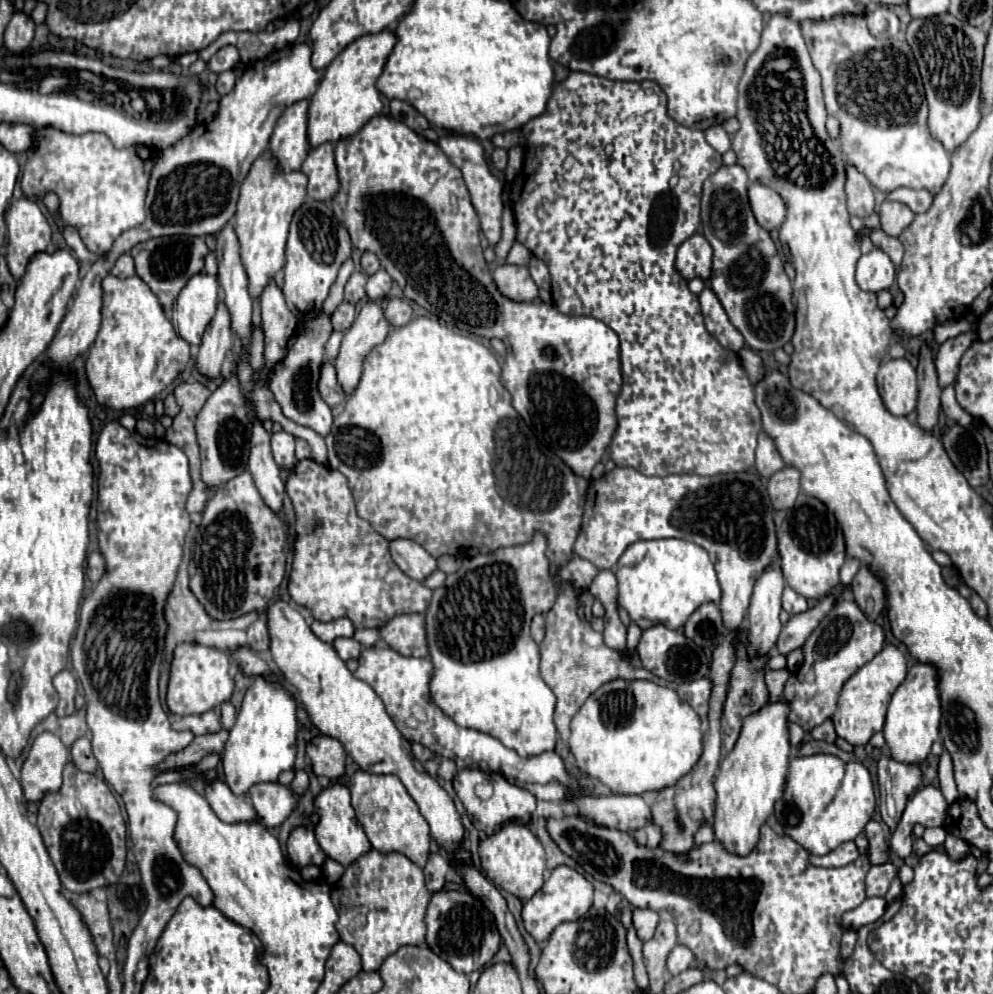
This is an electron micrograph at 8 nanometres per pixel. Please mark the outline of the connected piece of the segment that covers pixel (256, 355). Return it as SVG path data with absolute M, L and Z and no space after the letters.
M254 328L254 334L252 334L252 346L250 346L250 362L252 362L252 368L258 370L262 368L264 364L264 336L262 336L262 330L260 328Z

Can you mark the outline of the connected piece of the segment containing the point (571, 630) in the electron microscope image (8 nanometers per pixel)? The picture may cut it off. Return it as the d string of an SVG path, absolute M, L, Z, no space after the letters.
M562 584L560 586L560 594L556 598L556 604L546 614L546 638L540 644L540 654L542 654L540 674L542 674L544 682L552 688L556 698L558 698L556 710L554 710L554 724L556 724L558 734L560 734L562 740L568 740L568 736L570 736L570 720L578 712L578 708L584 704L584 700L594 690L598 690L602 684L606 684L606 682L610 682L614 678L622 678L622 680L640 678L640 680L650 680L650 682L674 688L674 690L678 690L680 698L684 702L688 702L698 712L698 716L702 720L708 718L710 694L712 694L712 686L714 686L710 678L700 678L700 680L676 686L676 684L672 684L668 680L662 680L662 678L654 676L646 668L632 668L624 654L608 648L604 644L604 640L602 640L602 634L594 632L588 622L578 618L576 610L578 610L578 592L572 590L570 586L566 586L566 584Z

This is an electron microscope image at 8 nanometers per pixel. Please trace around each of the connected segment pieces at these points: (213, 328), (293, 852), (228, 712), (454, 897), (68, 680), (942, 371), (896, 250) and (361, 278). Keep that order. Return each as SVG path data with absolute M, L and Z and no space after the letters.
M218 304L218 312L208 324L208 330L204 332L202 346L196 358L196 368L206 378L218 378L222 372L222 362L232 348L232 330L230 330L230 318L228 310L224 310L224 304Z
M304 826L294 828L290 832L286 846L288 846L288 856L290 856L292 864L298 866L298 868L302 868L302 866L322 868L322 864L326 860L326 854L320 848L312 828L304 828Z
M224 702L222 708L220 708L220 716L222 716L222 726L224 728L232 728L234 722L236 722L236 708L232 702Z
M448 882L432 896L426 912L426 926L426 944L430 950L464 974L470 974L476 968L482 970L500 948L500 934L490 910L462 884Z
M62 670L56 678L54 678L54 688L60 696L60 704L56 708L56 716L70 716L74 712L74 696L76 696L76 678L72 672Z
M968 330L968 332L962 332L958 334L956 338L950 338L946 340L936 358L934 358L934 364L936 364L936 374L938 374L938 384L940 388L946 388L948 384L954 382L956 374L958 374L958 362L962 358L962 354L970 348L970 344L976 340L976 332L974 330Z
M876 230L876 232L872 232L872 234L870 234L870 240L874 242L874 246L876 246L876 248L884 250L884 252L890 256L890 260L894 262L894 266L896 266L896 268L902 264L904 248L902 248L902 244L900 244L900 240L898 240L898 238L892 238L892 236L884 234L882 230Z
M354 272L346 284L346 292L344 292L344 298L352 304L360 302L366 298L366 292L364 292L364 284L366 284L366 274L364 272Z

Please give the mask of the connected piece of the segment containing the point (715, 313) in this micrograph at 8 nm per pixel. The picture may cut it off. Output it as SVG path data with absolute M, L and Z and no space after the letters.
M704 288L700 292L700 306L702 306L702 316L706 322L706 330L728 350L742 350L744 348L744 338L742 334L730 324L720 300L716 298L712 288Z

